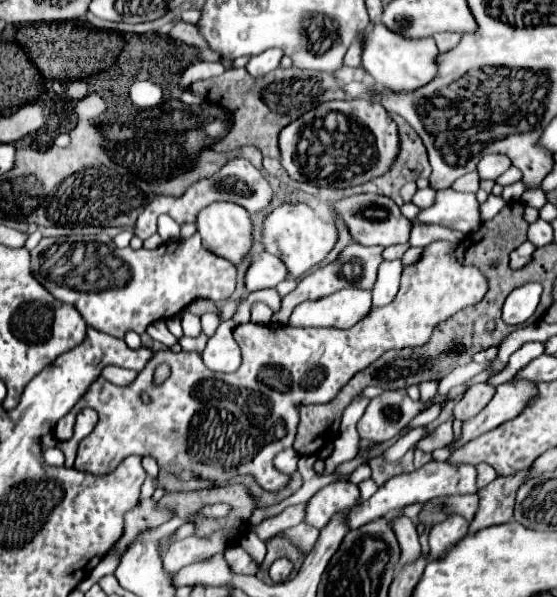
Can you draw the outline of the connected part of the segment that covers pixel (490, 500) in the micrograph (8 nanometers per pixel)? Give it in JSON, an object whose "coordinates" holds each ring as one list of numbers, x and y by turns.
{"coordinates":[[527,471,515,473,511,477,497,477,487,487,477,491,479,509,475,513,475,519,469,525,471,535,485,527,513,521,515,493,517,493,519,485,523,483,523,477,527,477]]}

